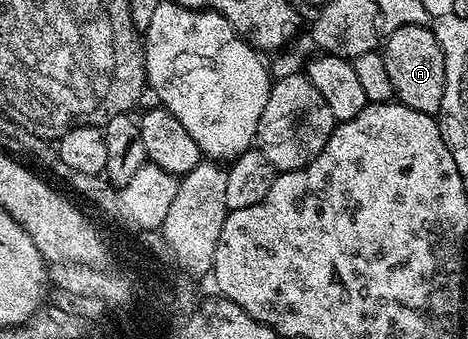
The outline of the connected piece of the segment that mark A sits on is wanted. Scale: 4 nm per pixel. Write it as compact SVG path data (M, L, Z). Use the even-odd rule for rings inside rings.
M405 25L394 28L381 47L385 70L393 85L395 99L417 113L438 116L445 97L445 57L443 46L430 26ZM387 43L387 44L386 44Z

